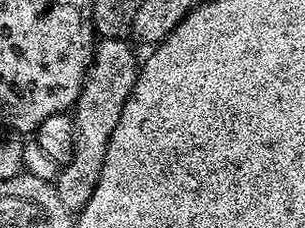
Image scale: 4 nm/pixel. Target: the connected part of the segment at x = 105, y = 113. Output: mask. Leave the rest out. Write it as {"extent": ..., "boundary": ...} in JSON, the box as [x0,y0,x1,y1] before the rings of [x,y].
{"extent":[56,38,140,212],"boundary":[[[108,38],[99,41],[94,47],[94,60],[86,72],[86,83],[77,102],[72,107],[74,119],[74,155],[70,162],[61,167],[56,179],[60,204],[71,212],[77,212],[92,200],[92,192],[96,192],[96,184],[100,180],[100,172],[104,168],[104,156],[108,152],[108,140],[112,140],[112,132],[116,124],[120,124],[120,116],[124,112],[124,104],[130,98],[132,88],[138,79],[140,58],[134,55],[129,41]]]}

